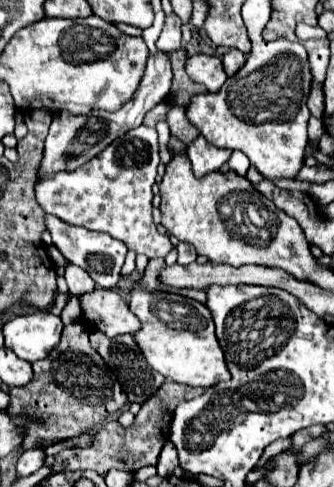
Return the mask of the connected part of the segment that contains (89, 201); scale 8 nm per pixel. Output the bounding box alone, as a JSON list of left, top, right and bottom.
[34,124,172,258]

